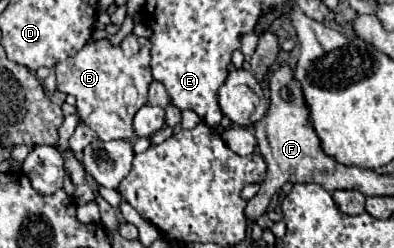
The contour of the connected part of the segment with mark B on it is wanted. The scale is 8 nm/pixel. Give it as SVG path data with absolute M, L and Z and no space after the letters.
M128 34L120 44L102 38L88 42L80 52L54 66L58 90L76 98L76 108L100 140L132 140L134 114L148 102L148 86L154 80L150 72L150 40Z

